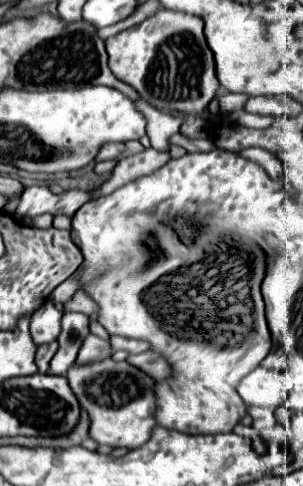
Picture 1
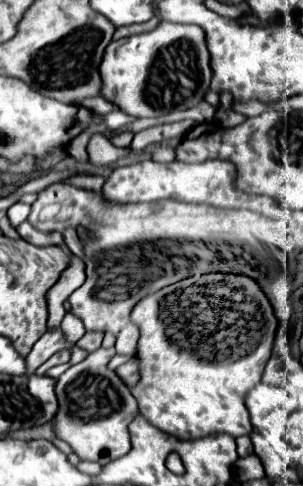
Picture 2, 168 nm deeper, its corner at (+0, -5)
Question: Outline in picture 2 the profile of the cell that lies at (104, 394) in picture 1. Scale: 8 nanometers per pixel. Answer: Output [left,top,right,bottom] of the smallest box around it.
[54,348,138,466]

